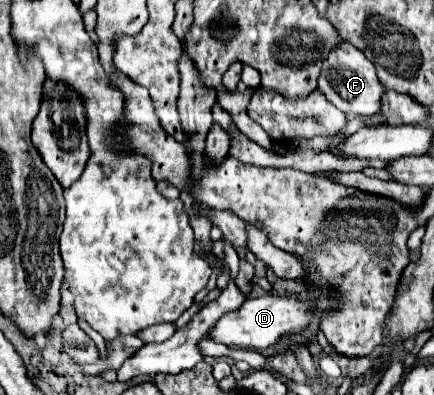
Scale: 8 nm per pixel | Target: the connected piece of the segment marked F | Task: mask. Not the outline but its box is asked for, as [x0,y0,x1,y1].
[319,42,383,116]

